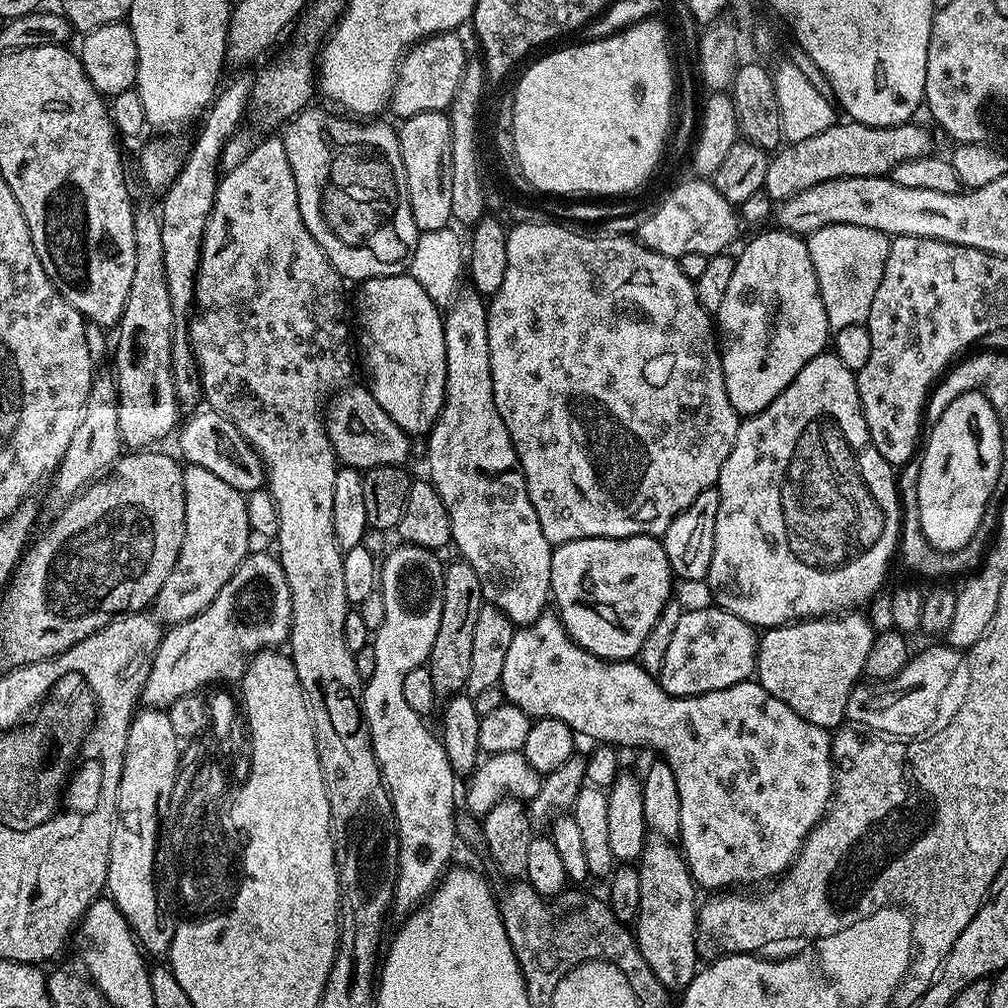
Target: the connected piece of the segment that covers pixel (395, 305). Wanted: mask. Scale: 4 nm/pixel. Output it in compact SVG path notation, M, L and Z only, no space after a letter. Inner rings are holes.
M410 274L370 278L357 288L360 289L356 296L354 292L354 316L360 319L358 352L364 355L370 390L378 406L398 422L401 430L409 434L427 434L440 416L446 390L446 338L441 305L434 303Z

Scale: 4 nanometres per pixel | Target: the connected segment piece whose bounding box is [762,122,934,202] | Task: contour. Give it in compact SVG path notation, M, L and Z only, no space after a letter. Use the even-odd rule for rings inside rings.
M837 122L820 134L788 142L769 159L762 191L773 202L789 200L810 186L847 176L888 176L898 162L933 155L931 131L909 122L892 128L875 128L855 122Z

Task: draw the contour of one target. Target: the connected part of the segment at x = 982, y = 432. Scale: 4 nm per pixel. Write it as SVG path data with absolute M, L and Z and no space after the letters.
M964 392L954 398L950 406L942 410L942 416L936 424L931 425L930 432L932 433L929 436L927 433L918 456L920 473L914 497L914 516L920 521L920 534L929 548L937 553L956 554L967 549L970 538L974 538L978 526L986 519L987 512L984 511L989 511L1002 466L1003 434L998 414L994 414L994 406L981 392Z

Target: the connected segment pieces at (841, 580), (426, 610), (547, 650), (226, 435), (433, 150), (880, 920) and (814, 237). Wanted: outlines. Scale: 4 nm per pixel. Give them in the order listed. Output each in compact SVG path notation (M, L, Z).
M821 354L813 358L810 362L806 362L806 366L802 366L802 370L798 370L798 374L794 378L794 382L790 382L790 386L786 386L786 390L782 390L782 394L778 394L778 398L774 398L774 402L770 402L770 406L766 406L761 412L757 412L755 416L741 419L740 429L734 438L734 446L730 450L730 454L726 458L726 462L722 462L722 470L720 471L720 501L718 502L718 522L714 522L714 558L710 558L710 570L706 577L706 585L712 591L715 607L726 610L730 614L734 614L738 618L742 618L742 622L752 625L757 630L767 630L776 628L780 624L790 624L797 620L810 620L813 618L827 618L833 614L843 614L849 610L863 609L863 604L868 604L876 596L876 591L884 584L884 575L888 572L888 563L892 560L896 548L898 552L898 541L900 539L900 525L902 517L900 515L900 494L898 491L898 476L894 471L893 465L886 462L886 458L882 458L882 454L878 454L878 450L872 444L870 438L870 430L866 426L866 418L864 411L860 405L860 395L858 394L858 386L856 385L856 373L851 372L846 366L842 366L840 359L834 354Z
M403 542L397 545L378 564L378 590L382 594L382 603L386 606L386 618L382 618L382 626L374 629L375 669L373 676L362 688L362 711L384 785L388 787L388 796L392 800L392 817L396 820L398 866L392 908L401 914L407 914L419 908L431 896L432 889L439 884L440 877L453 863L452 851L456 848L458 773L450 766L441 737L437 733L435 736L424 725L427 724L425 717L414 714L414 709L402 695L406 674L410 674L410 670L415 668L425 667L434 646L434 634L438 634L438 622L442 622L442 582L446 564L436 557L439 555L431 548Z
M543 614L539 616L532 624L526 624L517 627L512 633L512 641L510 642L510 650L506 650L506 663L502 666L502 674L500 675L500 682L498 687L504 692L504 699L509 704L518 706L522 711L527 712L533 718L541 716L549 716L550 718L558 718L562 722L566 722L566 726L570 726L573 733L577 737L589 736L590 739L596 740L592 742L599 742L600 744L610 744L613 746L621 746L620 744L629 744L632 748L653 748L658 754L659 759L665 760L670 766L670 770L674 770L674 782L678 782L678 798L682 798L682 822L680 823L680 834L678 837L678 847L683 855L684 861L688 864L688 869L692 871L692 879L701 889L712 888L708 890L732 890L737 886L744 886L740 884L756 884L759 880L771 881L773 878L779 878L787 872L796 855L800 852L800 847L804 844L805 838L810 834L810 830L814 830L814 826L818 821L824 817L824 813L828 811L828 805L831 804L834 795L834 773L832 771L832 736L829 735L825 729L814 726L814 722L806 722L806 718L802 718L798 714L794 714L794 710L790 710L790 706L786 706L786 702L782 702L778 698L774 698L774 694L770 694L763 688L759 682L745 682L743 684L735 684L726 690L713 690L701 696L671 696L666 690L662 690L659 679L653 673L647 672L641 664L635 659L631 660L603 660L594 654L590 654L582 646L578 646L570 638L570 634L564 628L564 623L560 621L559 615Z
M203 411L194 413L188 421L185 419L179 425L181 452L179 455L189 465L202 466L203 469L210 470L215 477L222 478L227 485L243 494L265 487L264 463L253 450L251 442L240 433L238 426L234 426L234 422L230 422L230 418L226 418L220 412Z
M423 112L407 117L399 125L398 135L402 162L406 170L406 186L410 210L420 232L442 230L452 220L450 210L450 122L444 112Z
M898 906L877 908L832 936L817 941L817 948L830 950L822 956L821 973L835 988L842 988L843 1001L858 1004L876 996L887 997L907 975L912 957L912 919Z
M830 224L822 236L817 232L807 237L810 262L814 262L814 274L818 278L818 290L822 294L822 306L826 310L829 329L865 323L870 314L870 302L882 282L882 270L888 257L889 237L878 230L864 232L866 226Z

